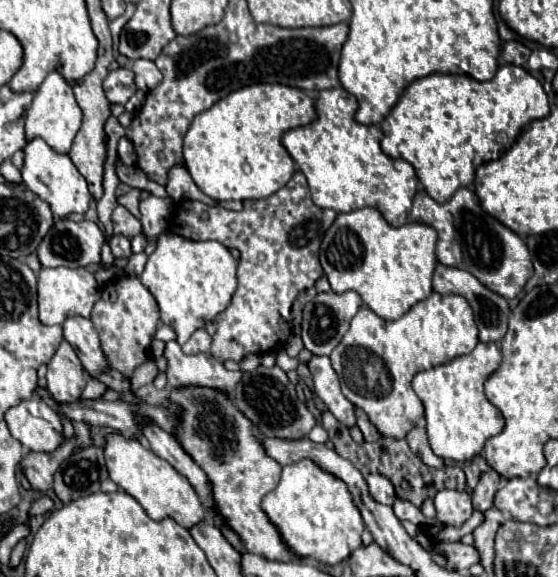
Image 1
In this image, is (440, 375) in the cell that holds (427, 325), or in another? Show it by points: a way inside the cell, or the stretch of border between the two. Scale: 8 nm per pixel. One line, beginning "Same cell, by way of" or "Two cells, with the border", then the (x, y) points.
Two cells, with the border (423, 422), (424, 406), (411, 386), (413, 378), (423, 370), (444, 364), (446, 361), (452, 360), (457, 356), (469, 354), (480, 341)

